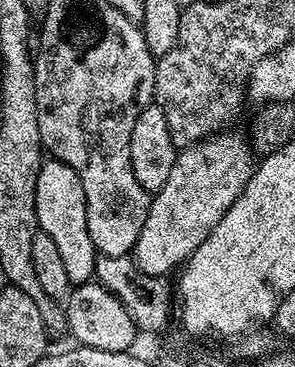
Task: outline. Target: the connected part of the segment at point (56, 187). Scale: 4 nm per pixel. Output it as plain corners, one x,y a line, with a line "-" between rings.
45,161
36,172
36,224
46,236
54,240
54,244
58,244
58,252
62,255
62,262
66,264
69,283
83,284
93,281
98,251
88,231
86,196
82,188
82,180
78,180
78,172
74,172
74,168
70,168
64,162

